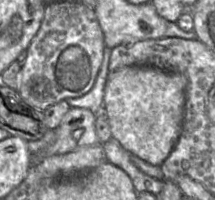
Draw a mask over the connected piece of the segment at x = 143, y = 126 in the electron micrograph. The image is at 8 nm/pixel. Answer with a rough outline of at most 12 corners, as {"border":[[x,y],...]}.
{"border":[[152,66],[109,73],[111,137],[161,166],[182,131],[187,78]]}

